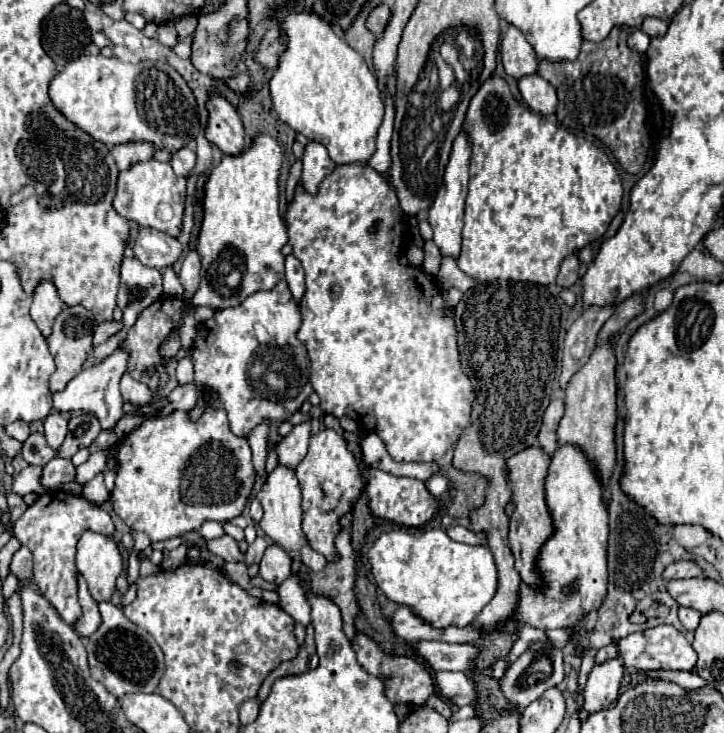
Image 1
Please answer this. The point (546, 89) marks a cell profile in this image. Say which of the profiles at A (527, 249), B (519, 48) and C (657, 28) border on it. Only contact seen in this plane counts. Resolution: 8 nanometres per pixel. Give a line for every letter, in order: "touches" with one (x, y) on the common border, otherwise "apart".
A: touches (534, 111)
B: touches (527, 75)
C: apart

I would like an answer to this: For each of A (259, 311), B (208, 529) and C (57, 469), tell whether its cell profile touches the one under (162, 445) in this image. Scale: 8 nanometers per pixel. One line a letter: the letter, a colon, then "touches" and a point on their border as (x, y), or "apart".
A: touches (227, 419)
B: touches (210, 520)
C: apart

